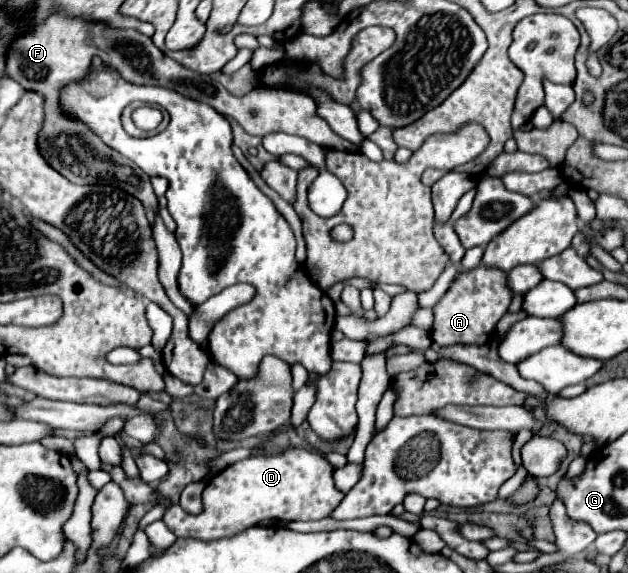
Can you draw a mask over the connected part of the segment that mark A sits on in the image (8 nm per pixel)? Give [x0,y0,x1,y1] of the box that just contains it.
[431,263,511,347]

